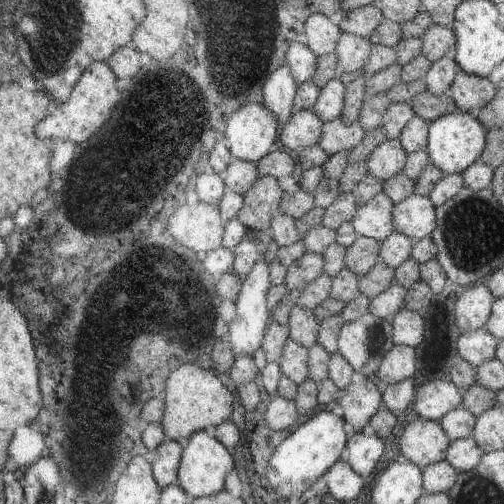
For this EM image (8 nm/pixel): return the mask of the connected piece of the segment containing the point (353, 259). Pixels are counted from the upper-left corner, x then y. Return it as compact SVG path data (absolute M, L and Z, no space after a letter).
M358 236L345 248L344 266L360 277L377 262L379 246L380 242L373 238Z

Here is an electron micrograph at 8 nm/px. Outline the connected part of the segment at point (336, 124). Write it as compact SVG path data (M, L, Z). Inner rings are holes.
M335 117L323 123L316 145L323 152L332 155L339 151L350 151L361 142L363 135L364 130L357 121L343 124L341 118Z

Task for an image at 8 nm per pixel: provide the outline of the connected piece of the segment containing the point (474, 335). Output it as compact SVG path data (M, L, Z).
M481 327L474 331L462 331L455 341L455 348L459 359L476 367L480 362L494 357L499 341Z

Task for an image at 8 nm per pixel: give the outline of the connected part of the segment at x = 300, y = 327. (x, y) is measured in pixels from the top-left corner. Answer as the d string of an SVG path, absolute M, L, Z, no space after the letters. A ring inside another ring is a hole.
M295 305L288 314L287 319L288 338L295 344L300 344L308 349L316 343L318 322L313 316L312 310Z

